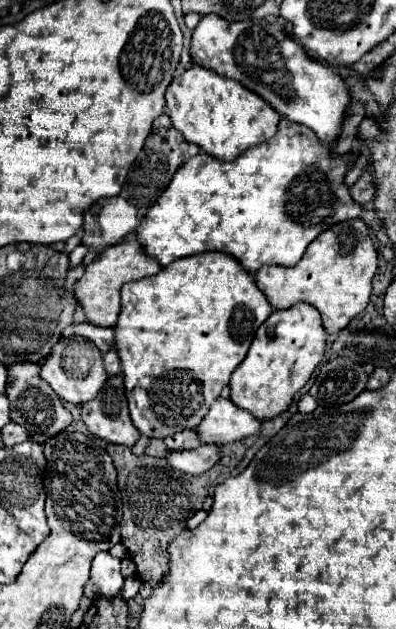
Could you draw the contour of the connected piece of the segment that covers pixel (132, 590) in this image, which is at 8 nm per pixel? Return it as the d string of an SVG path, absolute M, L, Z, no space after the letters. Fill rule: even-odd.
M137 577L125 579L125 585L123 585L123 597L125 597L125 601L131 599L131 597L135 597L139 593L139 587L141 587L141 581Z

